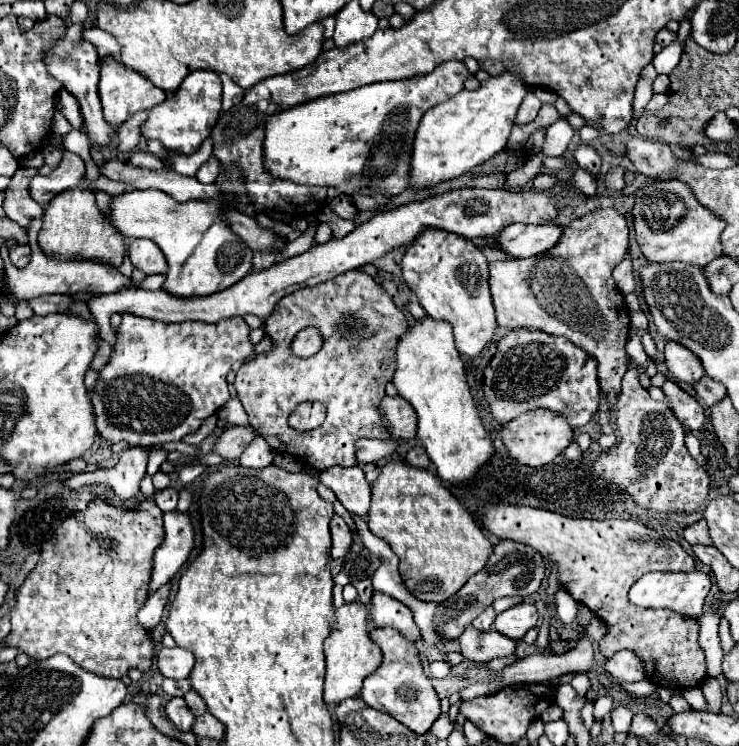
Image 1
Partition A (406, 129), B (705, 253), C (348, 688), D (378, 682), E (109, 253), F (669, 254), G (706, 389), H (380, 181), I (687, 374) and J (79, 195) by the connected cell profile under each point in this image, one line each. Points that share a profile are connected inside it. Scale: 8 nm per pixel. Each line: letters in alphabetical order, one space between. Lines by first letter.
A H
B F
C
D
E J
G
I

